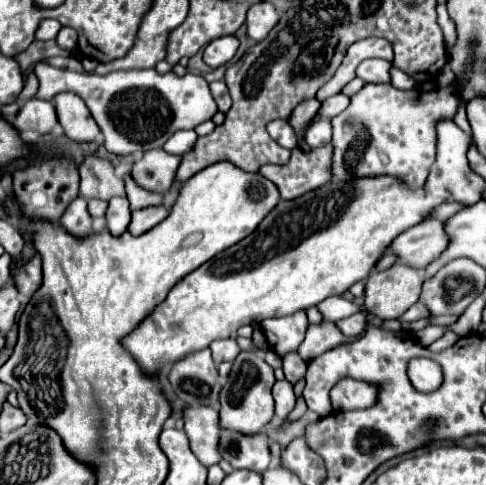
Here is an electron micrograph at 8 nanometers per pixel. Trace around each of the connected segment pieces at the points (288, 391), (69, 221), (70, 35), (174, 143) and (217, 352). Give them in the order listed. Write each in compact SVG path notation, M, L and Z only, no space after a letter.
M287 379L275 381L273 385L273 399L275 399L275 415L285 419L293 407L295 407L295 393L293 393L293 383Z
M77 197L67 211L63 213L63 217L59 219L61 227L71 233L73 237L85 239L91 235L91 217L87 213L87 201L83 197Z
M61 27L61 31L57 33L55 41L57 41L59 47L75 49L75 47L69 47L69 45L77 45L77 31L73 27Z
M177 131L173 137L169 137L169 141L165 143L163 149L173 155L185 155L189 149L193 149L195 141L197 141L195 131Z
M229 337L229 339L217 339L217 341L213 341L213 345L209 345L209 349L211 349L213 361L217 365L223 363L223 361L233 361L239 355L239 351L241 351L239 345L237 345L237 341L233 337Z

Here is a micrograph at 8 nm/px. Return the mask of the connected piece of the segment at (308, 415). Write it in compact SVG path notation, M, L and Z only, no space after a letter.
M307 409L305 415L303 415L301 419L295 419L295 421L277 421L277 423L275 423L275 419L273 419L273 421L269 421L269 423L265 425L265 433L269 435L271 441L277 441L277 443L283 447L283 445L287 445L289 441L293 441L295 437L303 435L305 425L311 423L311 421L315 421L317 417L319 417L317 413L313 413L313 411Z

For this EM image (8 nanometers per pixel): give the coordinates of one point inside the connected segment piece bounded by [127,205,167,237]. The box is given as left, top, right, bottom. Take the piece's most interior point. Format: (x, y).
(146, 219)

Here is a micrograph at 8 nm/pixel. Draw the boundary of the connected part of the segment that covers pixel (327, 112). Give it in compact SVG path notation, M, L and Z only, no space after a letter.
M337 93L337 95L333 95L333 97L329 97L329 99L325 99L325 101L321 103L319 115L331 119L331 117L335 117L337 113L341 113L347 105L349 105L349 97L343 95L343 93Z

